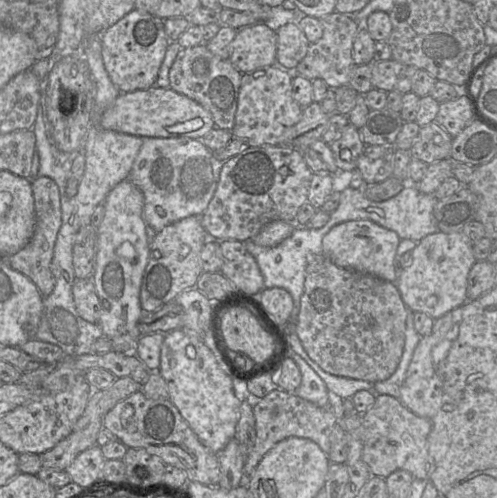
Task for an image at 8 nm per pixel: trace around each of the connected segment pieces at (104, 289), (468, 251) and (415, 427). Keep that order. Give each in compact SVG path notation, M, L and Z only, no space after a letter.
M130 180L119 182L106 196L105 215L97 228L97 253L93 275L101 302L98 325L112 343L112 351L135 354L141 333L137 327L143 315L140 289L149 261L149 241L143 218L144 196Z
M437 231L423 237L411 251L411 261L405 267L398 268L396 287L406 307L412 312L424 312L433 319L467 302L468 274L476 259L471 245L461 232L445 233Z
M376 395L374 403L362 414L362 459L372 476L385 479L396 470L405 470L413 478L429 480L433 470L427 445L430 430L430 420L411 412L398 398Z

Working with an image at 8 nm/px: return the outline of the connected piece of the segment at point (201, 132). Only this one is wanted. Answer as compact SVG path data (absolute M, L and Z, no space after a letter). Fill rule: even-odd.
M152 86L148 89L133 92L121 92L113 103L102 113L99 119L102 128L113 130L124 134L139 137L186 137L191 139L202 139L214 127L211 113L198 102L177 93L169 88ZM195 118L203 121L203 126L195 131L187 133L174 132L174 127L180 123Z

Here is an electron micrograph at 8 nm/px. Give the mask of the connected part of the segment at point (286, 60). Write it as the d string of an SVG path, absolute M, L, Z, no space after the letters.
M287 23L277 30L276 64L282 69L295 70L300 61L305 57L309 41L299 25Z

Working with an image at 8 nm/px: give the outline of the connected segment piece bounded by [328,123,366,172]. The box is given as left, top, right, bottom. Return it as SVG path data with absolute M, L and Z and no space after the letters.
M348 123L341 135L330 144L338 172L353 172L357 160L366 146L361 139L359 129Z

